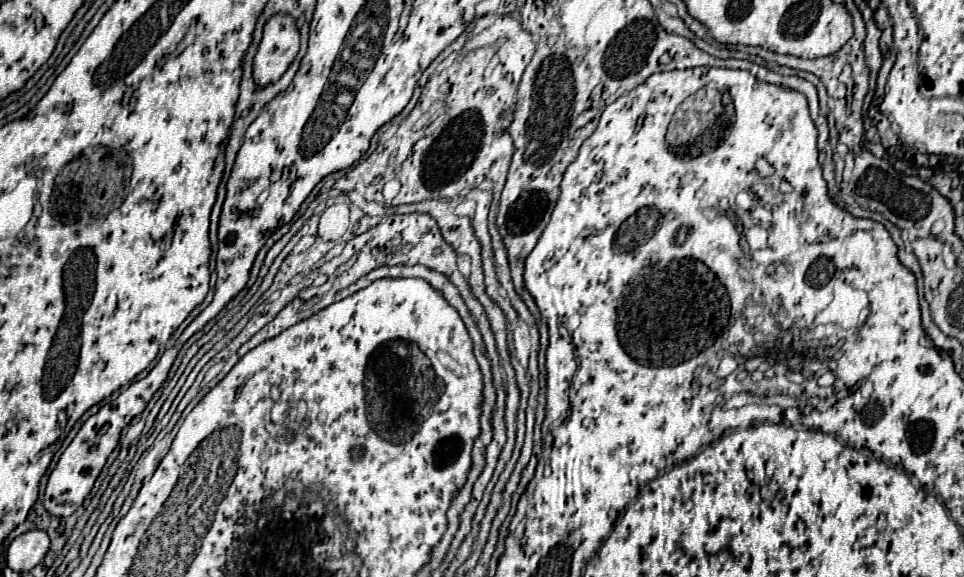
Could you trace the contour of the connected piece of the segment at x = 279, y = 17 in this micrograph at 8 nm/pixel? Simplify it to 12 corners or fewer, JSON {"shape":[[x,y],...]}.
{"shape":[[277,13],[253,57],[257,89],[279,81],[299,51],[291,15]]}

